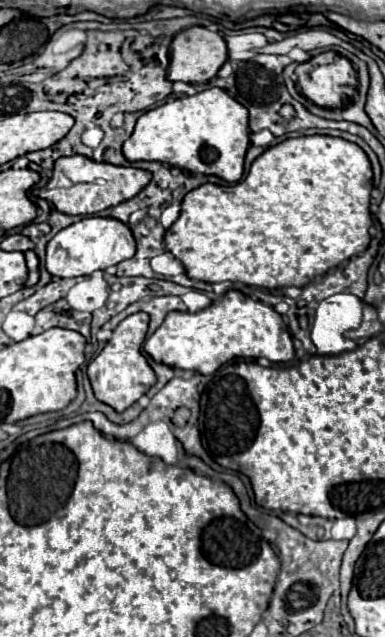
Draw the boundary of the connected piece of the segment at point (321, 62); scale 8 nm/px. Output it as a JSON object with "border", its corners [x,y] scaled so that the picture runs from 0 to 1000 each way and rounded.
{"border":[[[836,82],[826,88],[810,88],[800,97],[784,97],[769,104],[769,119],[774,119],[774,135],[779,144],[810,157],[821,166],[836,170],[888,170],[904,166],[914,160],[914,151],[925,144],[930,135],[930,122],[925,122],[925,110],[914,104],[914,97],[894,88],[883,88],[878,82]]]}

